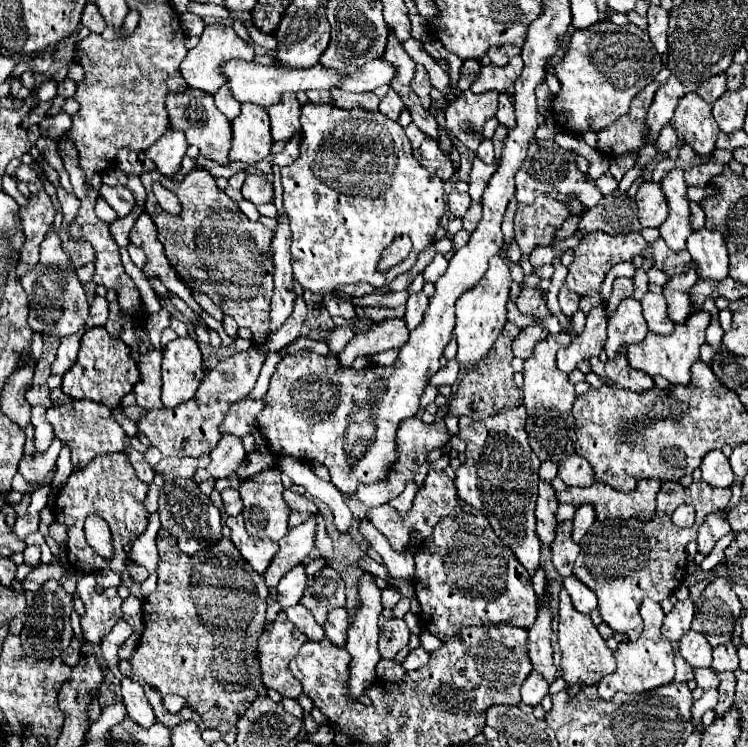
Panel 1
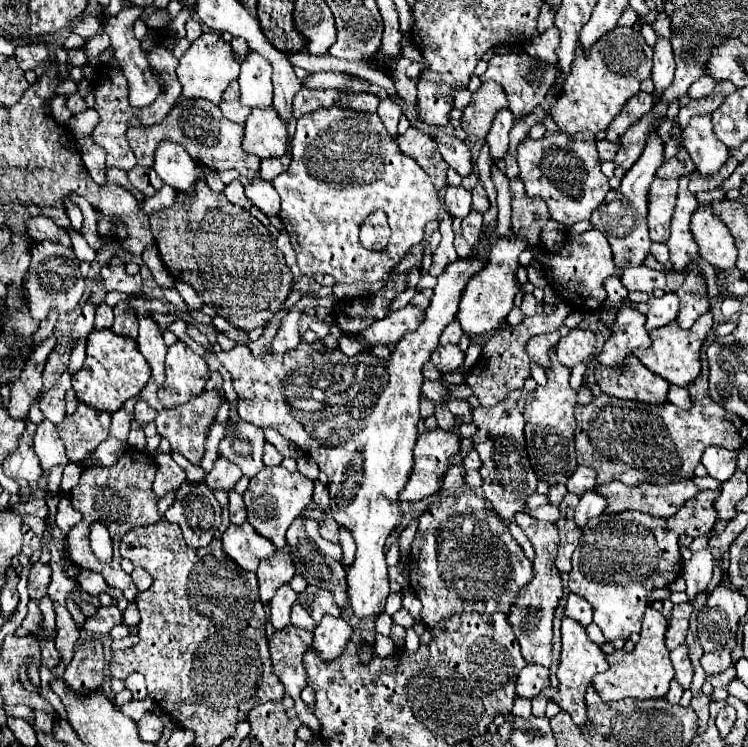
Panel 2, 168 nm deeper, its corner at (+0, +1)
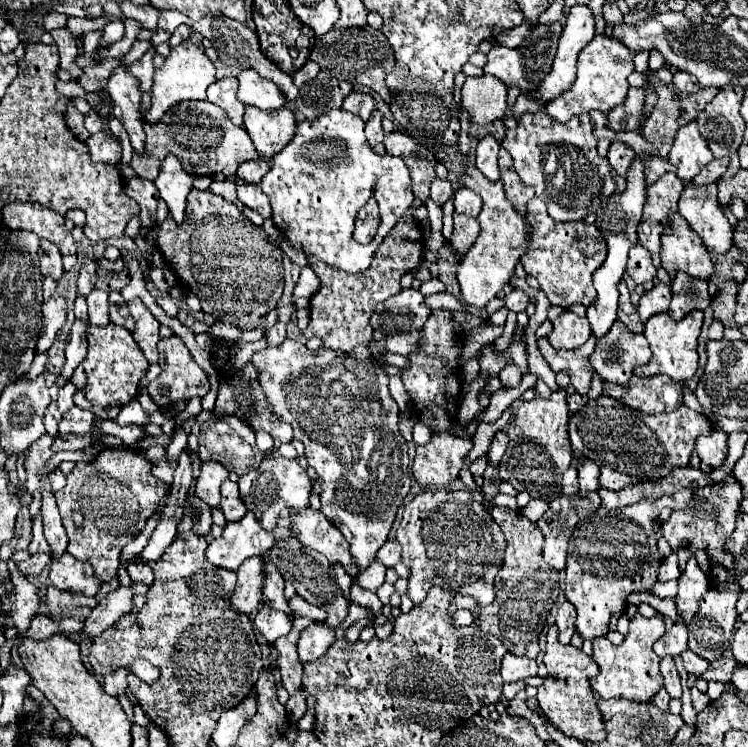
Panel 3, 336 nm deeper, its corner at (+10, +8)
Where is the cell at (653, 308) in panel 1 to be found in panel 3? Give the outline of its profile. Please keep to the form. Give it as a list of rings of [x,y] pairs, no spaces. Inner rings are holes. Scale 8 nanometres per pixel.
[[[658,284],[650,290],[646,290],[640,296],[640,304],[638,304],[640,320],[646,322],[654,314],[668,312],[668,304],[670,304],[670,286],[668,284]]]

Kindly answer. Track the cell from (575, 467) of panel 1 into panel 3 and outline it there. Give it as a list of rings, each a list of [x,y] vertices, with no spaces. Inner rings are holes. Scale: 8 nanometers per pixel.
[[[570,466],[562,476],[562,492],[568,496],[578,494],[578,468]]]

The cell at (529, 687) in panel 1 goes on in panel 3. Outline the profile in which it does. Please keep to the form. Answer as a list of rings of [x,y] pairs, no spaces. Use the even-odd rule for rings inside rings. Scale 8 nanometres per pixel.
[[[506,654],[504,660],[502,660],[500,674],[502,674],[504,682],[526,680],[528,676],[536,676],[538,674],[538,664],[536,664],[536,660],[530,660],[530,658]]]

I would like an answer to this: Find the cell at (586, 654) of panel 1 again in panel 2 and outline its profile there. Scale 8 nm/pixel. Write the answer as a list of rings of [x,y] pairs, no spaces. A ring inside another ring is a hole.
[[[564,617],[562,619],[562,655],[560,655],[560,665],[558,665],[558,671],[556,671],[556,677],[560,681],[558,685],[558,693],[552,697],[552,701],[562,709],[562,711],[568,711],[570,717],[574,719],[574,723],[584,729],[584,725],[588,723],[588,717],[586,717],[586,689],[590,687],[592,683],[592,677],[600,671],[606,671],[608,669],[608,663],[606,663],[606,655],[602,653],[602,649],[598,645],[594,645],[588,635],[586,635],[586,629],[580,627],[580,623],[576,623],[574,619],[568,619]]]

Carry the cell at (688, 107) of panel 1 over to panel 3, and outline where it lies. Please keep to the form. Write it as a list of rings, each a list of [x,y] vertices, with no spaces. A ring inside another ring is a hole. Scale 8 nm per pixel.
[[[696,120],[684,124],[676,132],[668,158],[676,166],[676,176],[682,182],[690,182],[706,164],[714,160],[712,152],[706,148],[706,140],[702,140],[702,134],[698,132]]]

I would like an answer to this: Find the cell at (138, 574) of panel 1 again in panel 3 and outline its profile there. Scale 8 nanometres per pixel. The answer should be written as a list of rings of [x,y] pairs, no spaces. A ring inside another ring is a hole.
[[[130,564],[128,566],[128,574],[130,574],[130,578],[132,578],[132,582],[142,582],[142,584],[150,584],[152,582],[152,578],[154,578],[154,574],[152,574],[152,570],[148,568],[148,566],[138,566],[138,564]]]

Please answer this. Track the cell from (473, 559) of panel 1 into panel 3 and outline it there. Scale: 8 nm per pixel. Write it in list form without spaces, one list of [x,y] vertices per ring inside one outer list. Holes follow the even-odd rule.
[[[428,490],[414,496],[414,500],[404,508],[400,528],[396,530],[396,540],[402,544],[402,562],[410,568],[408,598],[414,604],[422,604],[432,586],[446,588],[454,594],[470,594],[480,606],[494,602],[494,576],[498,574],[498,568],[502,568],[506,538],[500,532],[498,524],[494,524],[488,508],[482,502],[476,502],[470,490]]]

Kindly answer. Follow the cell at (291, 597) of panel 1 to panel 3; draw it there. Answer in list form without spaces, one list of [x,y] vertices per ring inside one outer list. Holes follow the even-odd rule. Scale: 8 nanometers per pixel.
[[[262,604],[260,612],[254,618],[254,626],[260,630],[260,634],[266,638],[266,642],[274,642],[280,636],[286,636],[292,628],[292,622],[288,618],[288,614],[278,612],[274,608],[270,608],[268,604]]]

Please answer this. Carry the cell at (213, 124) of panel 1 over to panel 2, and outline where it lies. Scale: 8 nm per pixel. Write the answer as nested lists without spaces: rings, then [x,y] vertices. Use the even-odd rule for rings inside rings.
[[[182,99],[178,105],[174,105],[174,109],[168,113],[168,117],[160,125],[156,125],[156,129],[144,127],[144,133],[140,133],[140,129],[128,129],[126,135],[128,135],[134,155],[138,159],[138,165],[142,165],[142,167],[152,167],[158,145],[162,141],[172,141],[172,143],[182,145],[196,163],[200,163],[212,171],[236,169],[244,179],[254,179],[260,169],[260,159],[256,155],[248,155],[242,151],[244,127],[224,119],[220,107],[206,99]]]

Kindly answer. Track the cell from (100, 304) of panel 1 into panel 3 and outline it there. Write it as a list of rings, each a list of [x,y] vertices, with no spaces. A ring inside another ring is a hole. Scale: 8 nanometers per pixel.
[[[92,290],[86,298],[88,302],[88,320],[96,326],[106,326],[108,320],[108,292]]]

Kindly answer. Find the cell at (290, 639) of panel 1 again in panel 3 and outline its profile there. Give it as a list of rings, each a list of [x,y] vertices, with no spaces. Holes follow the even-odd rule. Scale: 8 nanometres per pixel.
[[[296,616],[292,620],[292,630],[290,634],[278,638],[274,642],[274,648],[278,650],[278,670],[282,674],[282,686],[288,690],[288,694],[296,694],[300,688],[300,678],[302,678],[302,662],[298,660],[296,652],[296,642],[300,638],[300,632],[310,624],[312,620]]]

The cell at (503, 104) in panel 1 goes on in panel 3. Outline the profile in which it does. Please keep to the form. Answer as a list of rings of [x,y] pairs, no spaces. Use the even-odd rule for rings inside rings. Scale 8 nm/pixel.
[[[488,134],[488,136],[478,140],[478,146],[476,146],[476,168],[492,182],[500,180],[498,150],[500,150],[500,142],[492,134]]]

